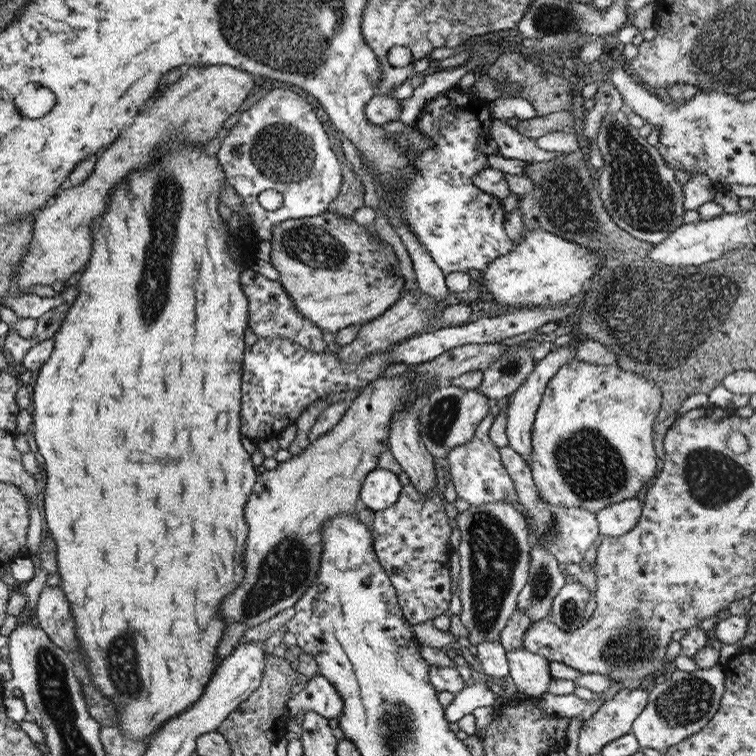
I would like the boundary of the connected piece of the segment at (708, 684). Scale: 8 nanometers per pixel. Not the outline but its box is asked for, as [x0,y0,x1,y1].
[631,664,726,752]

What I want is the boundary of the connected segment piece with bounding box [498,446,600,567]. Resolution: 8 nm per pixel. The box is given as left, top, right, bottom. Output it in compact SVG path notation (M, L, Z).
M510 446L499 448L504 469L513 481L514 491L518 496L518 502L524 506L524 510L528 512L527 524L530 524L529 542L541 545L543 550L551 553L560 564L574 564L579 566L583 564L586 552L594 545L594 540L600 534L598 519L596 513L582 509L582 507L559 507L546 502L539 496L536 489L529 463L524 457L518 455Z

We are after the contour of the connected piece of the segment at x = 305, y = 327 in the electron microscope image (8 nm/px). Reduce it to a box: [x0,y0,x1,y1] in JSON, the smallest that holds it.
[240,268,328,353]

